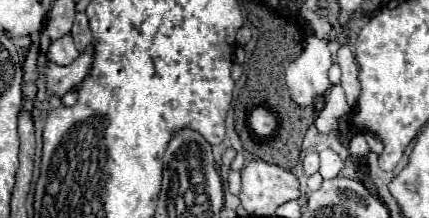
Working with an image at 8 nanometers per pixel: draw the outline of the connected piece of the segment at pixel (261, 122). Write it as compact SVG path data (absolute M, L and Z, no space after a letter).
M265 107L253 109L249 115L249 123L251 123L251 129L255 131L257 137L269 137L277 129L275 115Z

